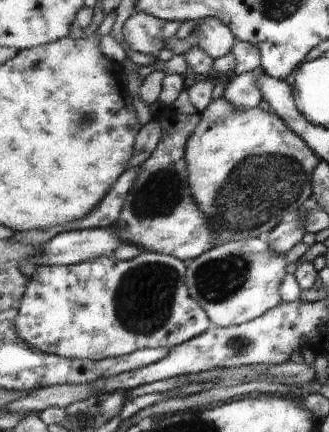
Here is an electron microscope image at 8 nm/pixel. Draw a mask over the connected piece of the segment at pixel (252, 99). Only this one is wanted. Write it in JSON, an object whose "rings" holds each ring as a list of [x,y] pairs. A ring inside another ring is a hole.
{"rings":[[[262,67],[244,72],[244,74],[234,75],[224,86],[222,98],[228,100],[228,104],[233,104],[240,110],[252,110],[258,107],[262,100],[262,92],[258,88],[258,76],[263,74]]]}

